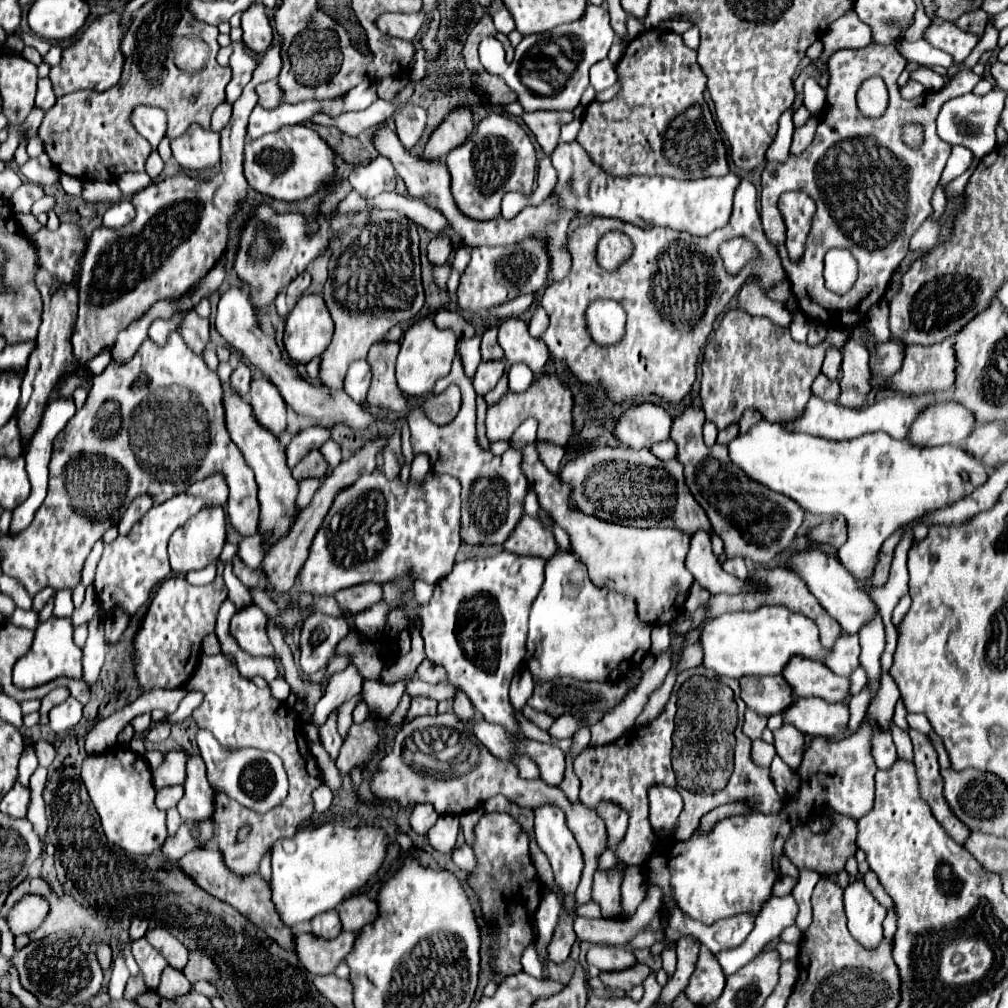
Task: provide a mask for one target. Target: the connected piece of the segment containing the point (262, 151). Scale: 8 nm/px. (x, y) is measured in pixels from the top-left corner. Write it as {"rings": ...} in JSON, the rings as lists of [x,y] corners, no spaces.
{"rings":[[[304,125],[282,127],[276,133],[262,135],[246,143],[244,153],[244,177],[248,185],[272,199],[298,201],[316,193],[316,189],[328,181],[334,173],[334,151],[320,139],[314,129]]]}

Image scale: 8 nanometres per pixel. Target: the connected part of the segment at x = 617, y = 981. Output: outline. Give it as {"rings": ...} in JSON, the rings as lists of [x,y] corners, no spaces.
{"rings":[[[636,963],[630,969],[624,971],[602,971],[600,973],[600,981],[606,987],[612,989],[622,989],[622,991],[630,991],[636,985],[642,985],[642,981],[646,979],[646,975],[650,973],[650,967],[644,963]]]}

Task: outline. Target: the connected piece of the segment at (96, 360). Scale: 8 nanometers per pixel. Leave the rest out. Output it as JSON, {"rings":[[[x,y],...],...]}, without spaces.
{"rings":[[[42,269],[34,275],[34,281],[36,281],[38,291],[42,293],[44,315],[42,315],[40,333],[38,333],[38,339],[36,339],[38,341],[36,349],[32,351],[32,355],[28,359],[28,367],[26,367],[26,373],[24,373],[24,379],[22,379],[22,395],[20,395],[18,409],[16,409],[18,411],[16,419],[18,419],[18,429],[20,429],[20,439],[22,439],[22,447],[24,449],[30,443],[34,431],[38,431],[38,427],[40,427],[42,415],[44,415],[48,399],[50,399],[48,395],[56,387],[58,379],[64,373],[76,373],[78,369],[87,369],[90,374],[89,379],[93,378],[101,373],[110,363],[112,349],[111,347],[104,349],[100,355],[94,357],[86,365],[80,365],[74,359],[74,353],[72,353],[72,347],[70,347],[70,338],[77,320],[78,311],[78,291],[76,291],[76,285],[62,285],[58,289],[58,293],[50,293],[50,287],[52,287],[54,279],[52,279],[52,275],[42,273]]]}

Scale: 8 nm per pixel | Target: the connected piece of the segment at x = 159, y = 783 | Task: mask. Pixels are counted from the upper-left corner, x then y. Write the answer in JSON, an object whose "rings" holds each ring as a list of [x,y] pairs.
{"rings":[[[170,751],[170,755],[166,755],[166,763],[162,763],[164,767],[162,769],[158,767],[158,775],[154,775],[156,791],[166,787],[166,785],[184,783],[184,779],[186,779],[186,759],[188,759],[186,751]]]}

